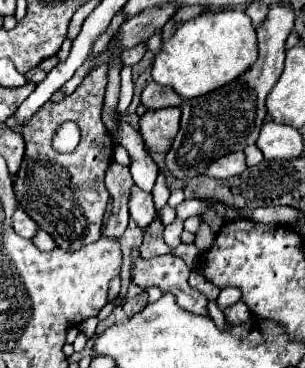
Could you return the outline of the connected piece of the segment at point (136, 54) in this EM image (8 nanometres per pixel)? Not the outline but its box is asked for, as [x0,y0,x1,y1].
[120,43,146,66]

